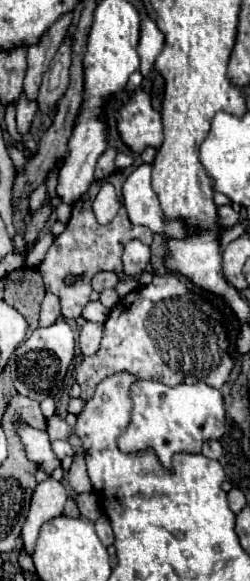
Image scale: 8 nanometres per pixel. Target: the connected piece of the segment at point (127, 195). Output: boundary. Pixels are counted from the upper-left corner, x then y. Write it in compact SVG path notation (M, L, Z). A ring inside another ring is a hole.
M139 165L123 183L123 201L127 207L127 215L131 223L145 225L161 237L185 237L187 229L183 221L167 221L155 191L151 189L152 165Z

